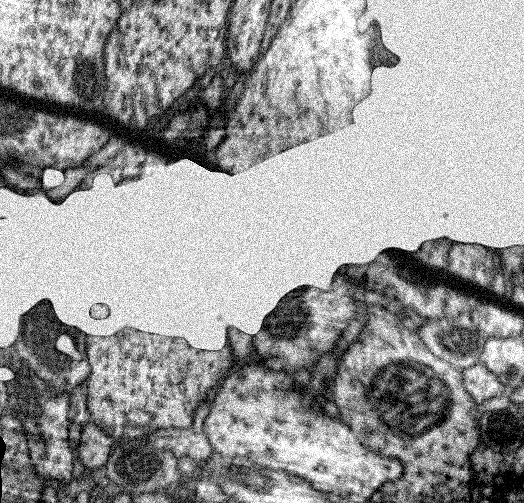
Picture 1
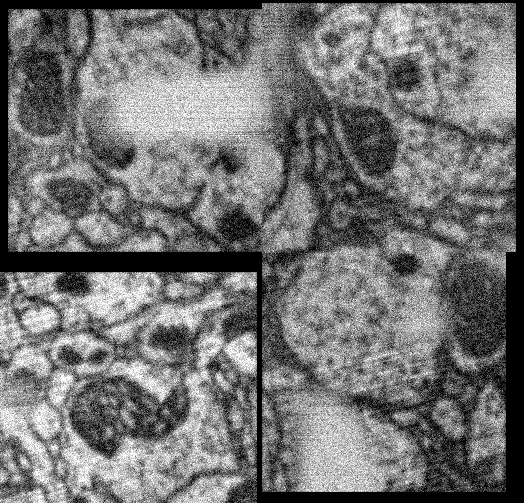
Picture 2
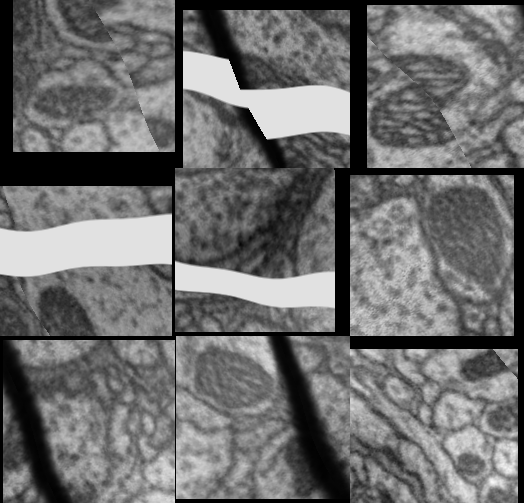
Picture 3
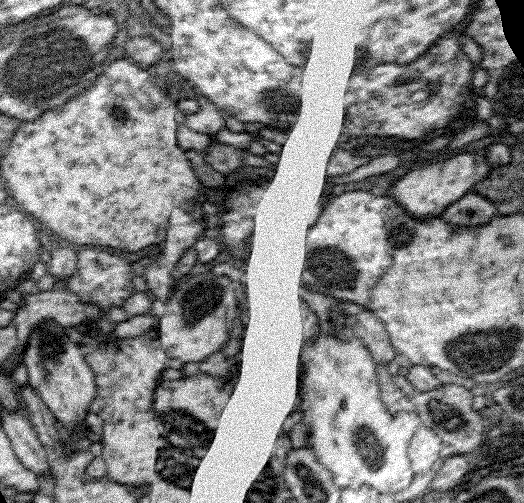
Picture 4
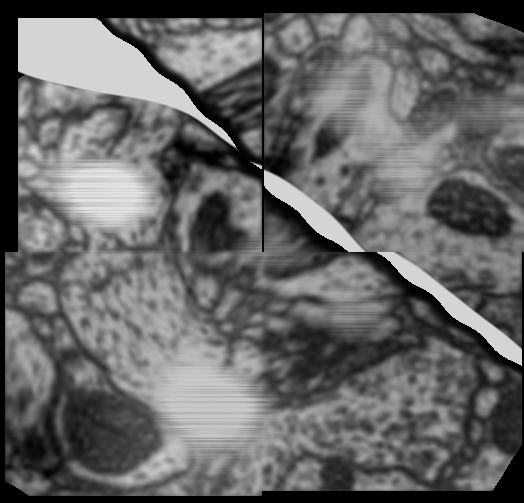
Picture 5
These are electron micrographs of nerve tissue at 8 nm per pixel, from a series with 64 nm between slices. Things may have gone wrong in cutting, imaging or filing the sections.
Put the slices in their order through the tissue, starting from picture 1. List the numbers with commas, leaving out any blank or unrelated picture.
1, 5, 3, 4, 2

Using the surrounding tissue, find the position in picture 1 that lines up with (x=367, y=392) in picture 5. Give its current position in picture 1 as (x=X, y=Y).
(x=157, y=91)

